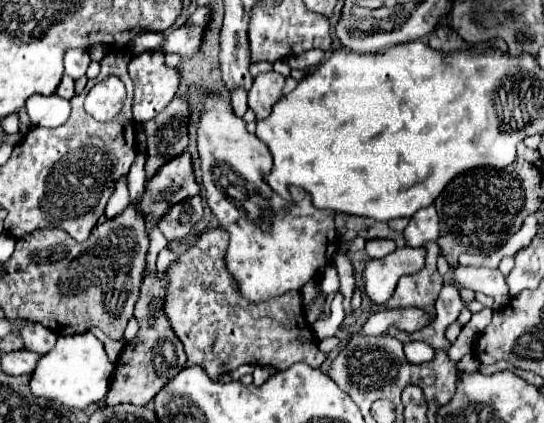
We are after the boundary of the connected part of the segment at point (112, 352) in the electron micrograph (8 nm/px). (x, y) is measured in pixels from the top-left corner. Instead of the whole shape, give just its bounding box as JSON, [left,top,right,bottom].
[89,327,126,363]

